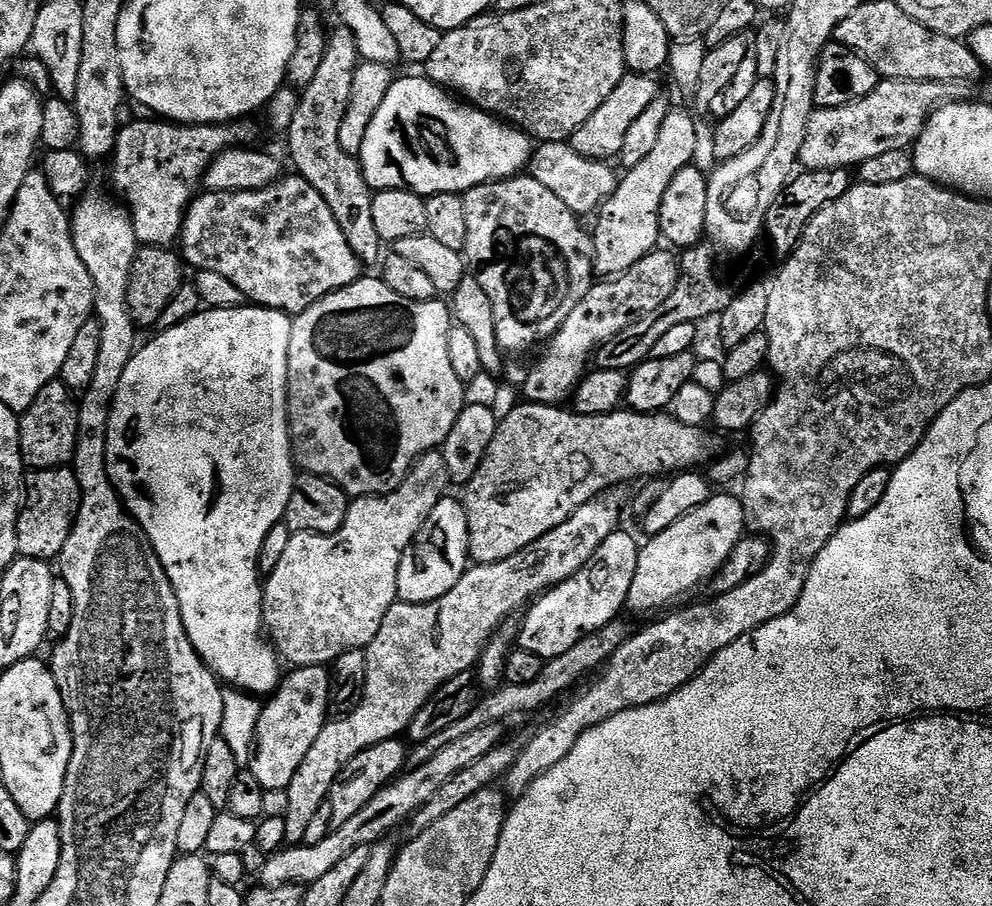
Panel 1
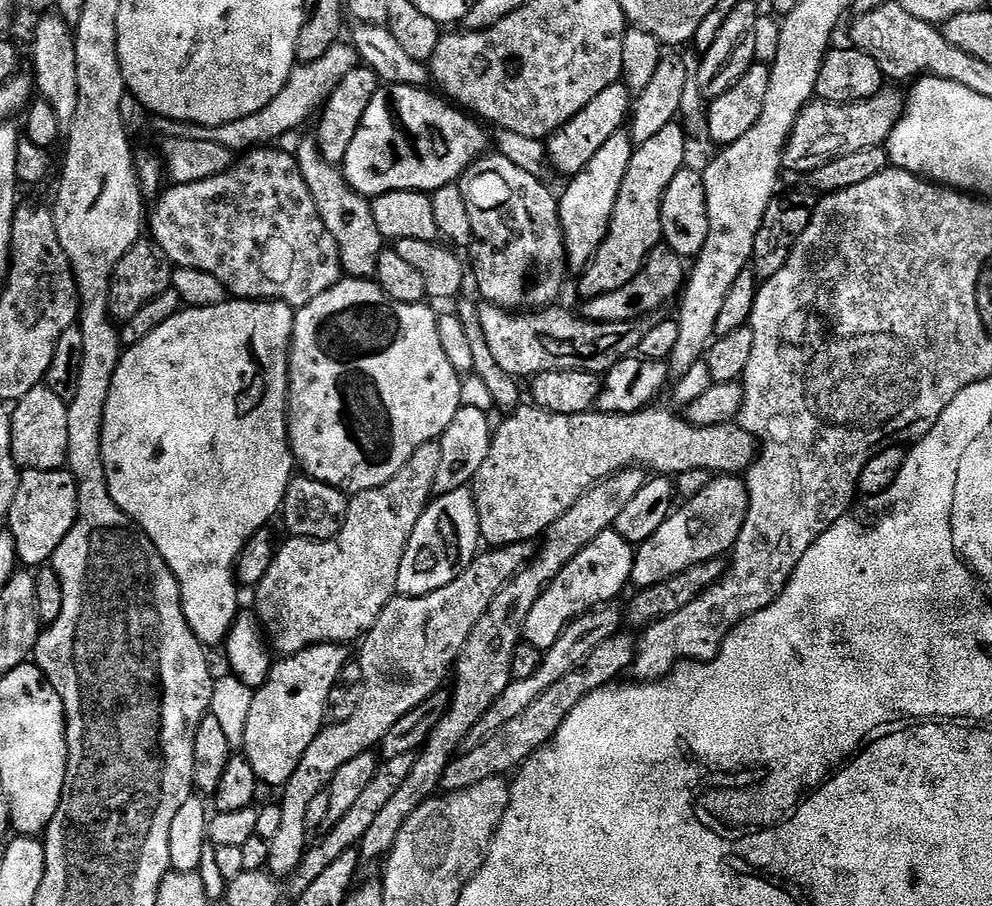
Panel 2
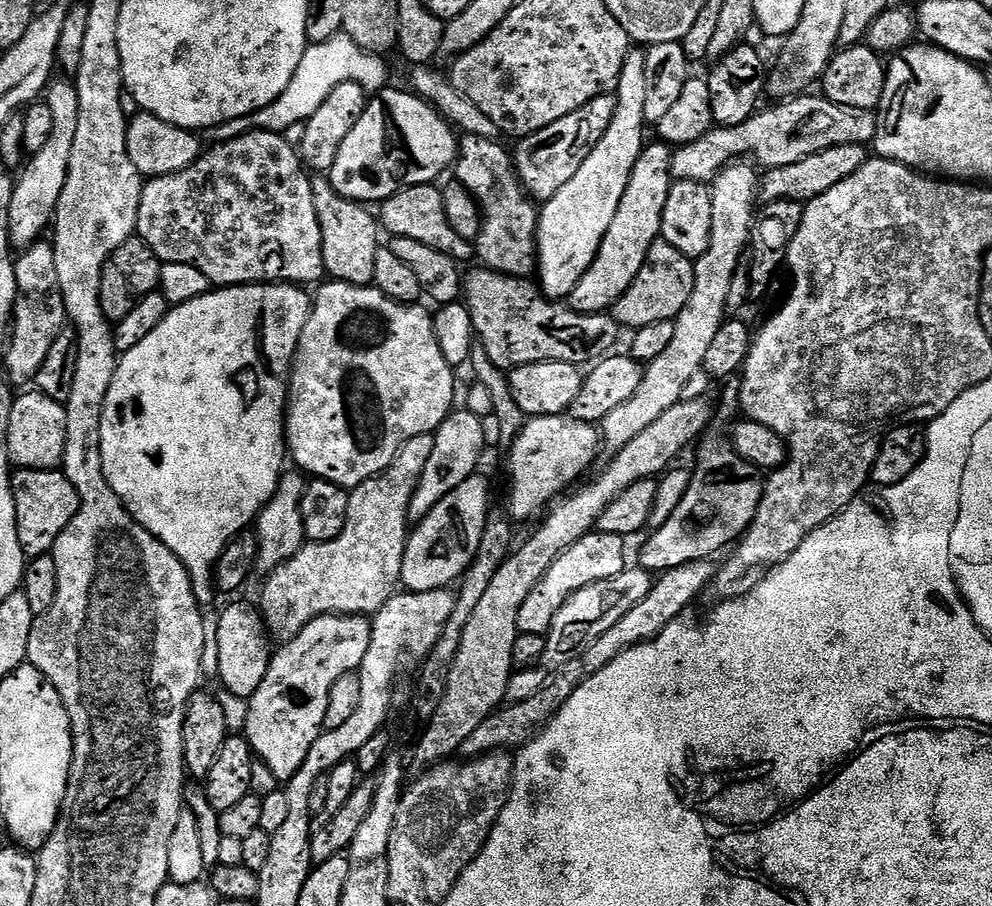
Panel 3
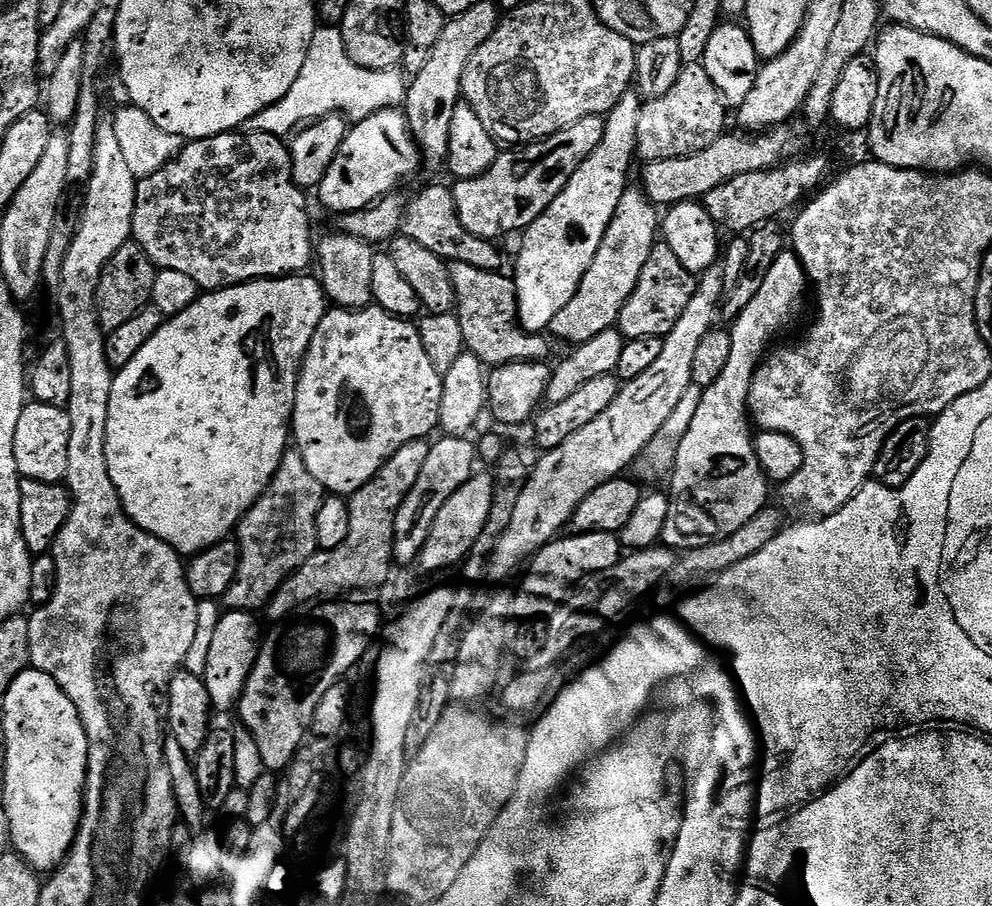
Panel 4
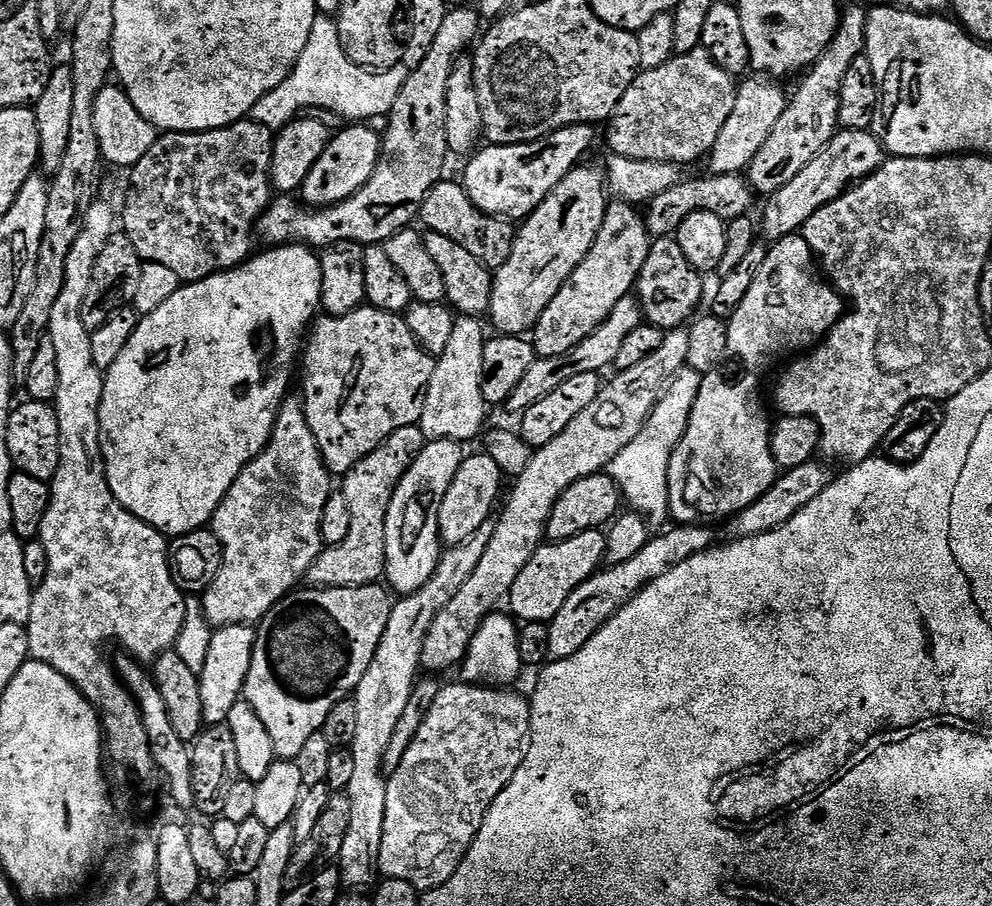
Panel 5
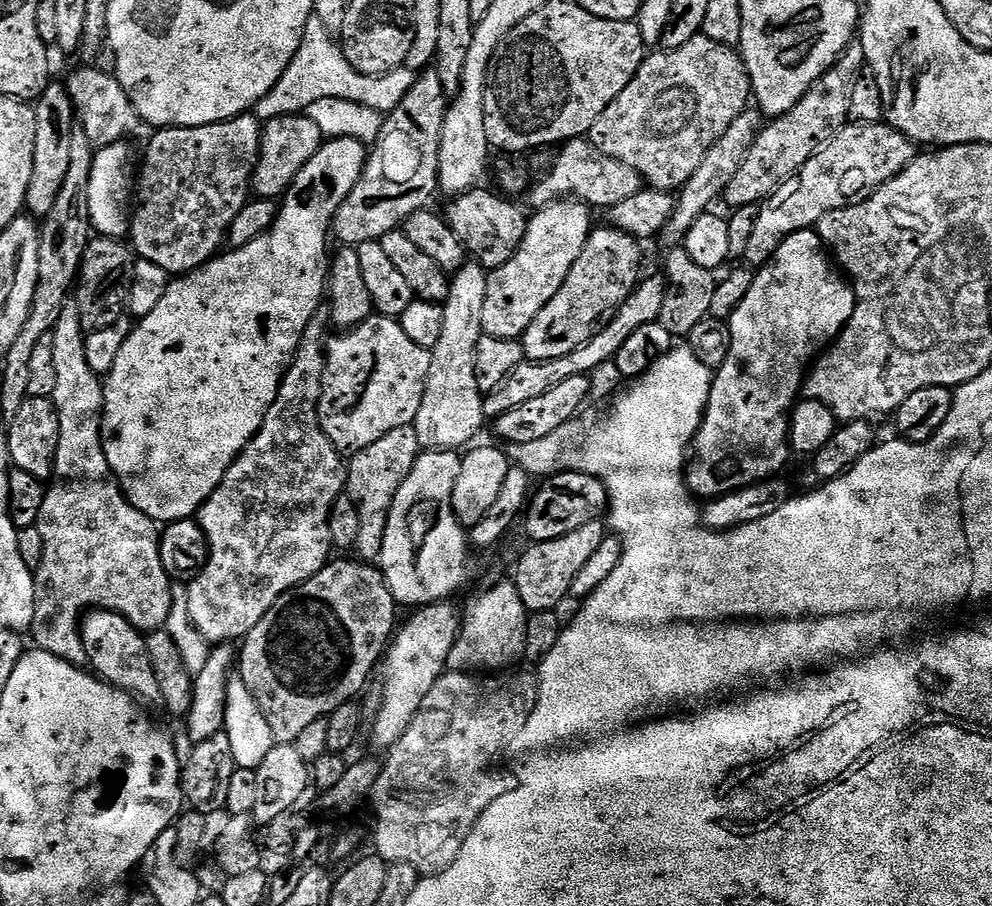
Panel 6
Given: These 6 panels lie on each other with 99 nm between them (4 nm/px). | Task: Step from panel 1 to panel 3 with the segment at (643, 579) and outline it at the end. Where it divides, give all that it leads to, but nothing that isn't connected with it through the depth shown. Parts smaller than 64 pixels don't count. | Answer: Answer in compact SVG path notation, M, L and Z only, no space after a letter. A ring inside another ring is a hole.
M731 446L704 448L694 472L697 477L686 490L686 498L678 502L678 510L640 548L639 567L659 574L686 562L715 557L724 547L735 545L756 518L762 502L764 480L753 464L746 462Z

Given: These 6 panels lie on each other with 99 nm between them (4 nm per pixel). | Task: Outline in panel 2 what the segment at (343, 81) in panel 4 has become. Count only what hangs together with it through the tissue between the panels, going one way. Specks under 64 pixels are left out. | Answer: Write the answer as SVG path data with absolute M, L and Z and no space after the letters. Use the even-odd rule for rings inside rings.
M351 43L335 44L318 62L309 64L297 63L293 68L286 86L258 114L250 114L246 118L238 118L238 122L226 122L222 126L202 126L181 120L167 120L164 116L152 116L151 127L165 128L172 140L189 140L190 142L218 142L218 146L226 146L233 154L244 154L261 146L271 145L279 136L300 128L312 116L312 111L319 109L331 96L332 91L358 66L358 55Z

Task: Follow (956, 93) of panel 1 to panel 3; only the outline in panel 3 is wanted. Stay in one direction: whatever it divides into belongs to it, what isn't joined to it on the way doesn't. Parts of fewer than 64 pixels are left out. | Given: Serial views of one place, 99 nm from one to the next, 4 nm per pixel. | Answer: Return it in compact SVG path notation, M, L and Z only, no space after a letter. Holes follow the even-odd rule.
M797 94L785 99L776 104L777 108L765 107L759 114L742 122L742 126L716 126L698 142L679 145L672 153L673 181L685 180L711 185L723 168L745 158L751 158L761 169L767 170L802 162L802 158L810 158L810 154L818 154L818 150L830 150L830 146L868 146L875 141L878 123L875 111L838 106L820 94L804 95Z

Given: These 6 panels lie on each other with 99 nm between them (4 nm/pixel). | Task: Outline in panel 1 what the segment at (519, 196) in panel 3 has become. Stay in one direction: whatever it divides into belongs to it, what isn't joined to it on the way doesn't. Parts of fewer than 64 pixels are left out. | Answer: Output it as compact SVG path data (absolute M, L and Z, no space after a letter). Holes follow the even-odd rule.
M521 174L512 176L508 180L491 180L488 184L479 184L463 193L464 201L464 229L466 230L466 246L463 250L463 257L467 267L474 270L478 282L482 286L482 290L486 292L486 296L490 300L494 314L494 330L497 332L497 342L505 353L524 352L527 348L532 348L535 344L543 345L556 335L556 331L562 326L562 322L566 322L566 318L570 318L570 310L574 310L574 306L578 306L578 302L582 302L582 298L586 298L586 294L594 283L594 269L592 266L592 236L583 228L581 217L566 206L566 202L561 202L555 194L550 194L550 190L546 190L546 186L542 186L542 182L538 182L531 174Z

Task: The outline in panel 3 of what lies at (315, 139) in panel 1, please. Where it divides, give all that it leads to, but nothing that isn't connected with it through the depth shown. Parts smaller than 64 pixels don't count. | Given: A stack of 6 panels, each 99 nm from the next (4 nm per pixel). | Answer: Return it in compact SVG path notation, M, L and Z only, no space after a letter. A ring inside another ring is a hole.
M327 175L312 176L312 193L314 210L318 210L322 230L322 252L327 275L342 284L369 287L374 281L374 258L382 247L382 229L377 217L373 213L371 216L363 203L338 195Z

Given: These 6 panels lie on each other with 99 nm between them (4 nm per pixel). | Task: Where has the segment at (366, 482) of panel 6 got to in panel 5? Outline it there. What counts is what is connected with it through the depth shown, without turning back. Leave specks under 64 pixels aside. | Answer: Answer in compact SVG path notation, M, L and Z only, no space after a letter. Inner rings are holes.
M419 426L403 428L386 438L362 462L352 467L342 480L342 491L350 501L350 535L346 542L325 547L306 577L313 588L357 588L377 583L386 566L386 514L398 482L410 470L414 458L425 446Z

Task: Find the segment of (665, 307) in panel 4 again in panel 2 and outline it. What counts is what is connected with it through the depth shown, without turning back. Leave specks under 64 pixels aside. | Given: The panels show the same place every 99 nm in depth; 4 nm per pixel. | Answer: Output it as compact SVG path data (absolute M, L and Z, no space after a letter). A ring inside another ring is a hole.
M658 246L644 261L642 270L622 290L614 290L610 294L594 296L583 301L582 315L585 320L598 322L626 322L639 320L641 316L650 316L659 313L663 304L668 304L672 299L681 295L686 284L686 260L674 249L667 246Z

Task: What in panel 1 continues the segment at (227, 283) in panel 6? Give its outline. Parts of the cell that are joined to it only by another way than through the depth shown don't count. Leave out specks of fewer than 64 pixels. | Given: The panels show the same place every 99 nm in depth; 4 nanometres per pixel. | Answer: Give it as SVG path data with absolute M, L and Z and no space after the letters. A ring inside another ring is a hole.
M420 76L393 79L386 98L382 98L382 106L378 106L378 114L374 114L366 130L366 142L362 142L358 159L369 188L407 188L425 198L436 196L439 192L463 194L479 184L488 184L491 180L508 180L527 169L534 151L528 133L521 132L490 112L461 102L439 84ZM259 306L238 308L208 308L201 310L178 326L165 328L148 345L137 347L122 374L122 382L112 403L108 419L108 441L106 442L106 466L116 493L133 520L139 524L152 548L158 554L162 566L172 583L174 594L182 614L182 622L194 650L204 659L204 665L225 685L242 692L251 692L257 698L267 697L276 691L282 679L282 661L273 645L262 635L264 611L262 610L262 573L260 555L262 542L275 524L281 523L284 511L290 502L290 494L298 475L292 451L292 435L288 433L288 351L293 317L286 312Z

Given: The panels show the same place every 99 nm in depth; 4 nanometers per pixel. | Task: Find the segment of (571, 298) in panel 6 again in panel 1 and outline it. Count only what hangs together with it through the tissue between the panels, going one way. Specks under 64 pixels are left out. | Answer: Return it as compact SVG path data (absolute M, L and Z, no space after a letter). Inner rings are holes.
M672 110L659 131L654 150L638 166L627 169L623 173L625 176L619 177L612 195L600 205L595 217L596 232L594 228L592 236L592 266L597 277L621 276L630 270L630 266L634 266L634 262L642 262L648 252L655 252L661 243L662 194L666 194L666 186L670 186L674 174L689 167L694 158L694 145L697 142L695 124L698 120L691 114Z

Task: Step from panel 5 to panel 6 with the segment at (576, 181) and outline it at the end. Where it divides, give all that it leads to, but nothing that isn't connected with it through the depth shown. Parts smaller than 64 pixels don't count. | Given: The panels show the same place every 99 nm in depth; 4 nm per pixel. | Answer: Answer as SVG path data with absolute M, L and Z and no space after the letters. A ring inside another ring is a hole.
M575 198L556 200L552 204L543 205L537 212L540 213L529 219L528 229L516 253L488 277L486 302L482 302L483 335L520 340L530 326L530 322L534 322L534 318L538 318L538 310L542 310L542 306L546 306L546 302L550 302L550 298L554 298L554 294L558 294L562 282L566 282L566 274L570 274L570 266L574 266L574 262L578 262L578 254L582 254L588 236L594 230L593 213L587 204L583 204L582 201Z

